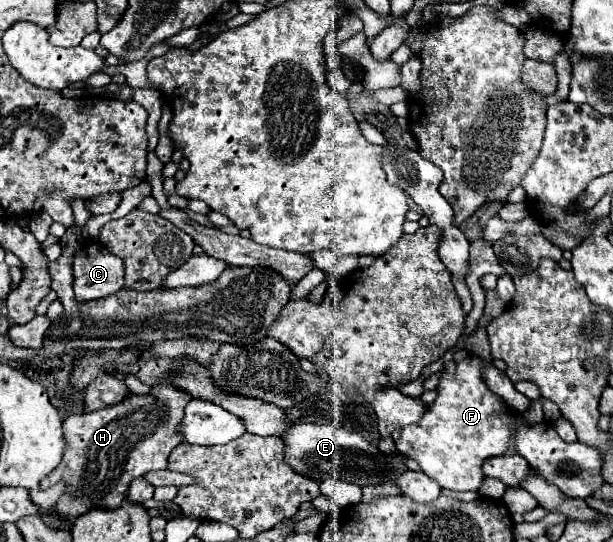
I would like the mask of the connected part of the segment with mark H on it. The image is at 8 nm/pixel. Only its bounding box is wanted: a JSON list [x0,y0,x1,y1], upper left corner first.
[42,382,188,520]

